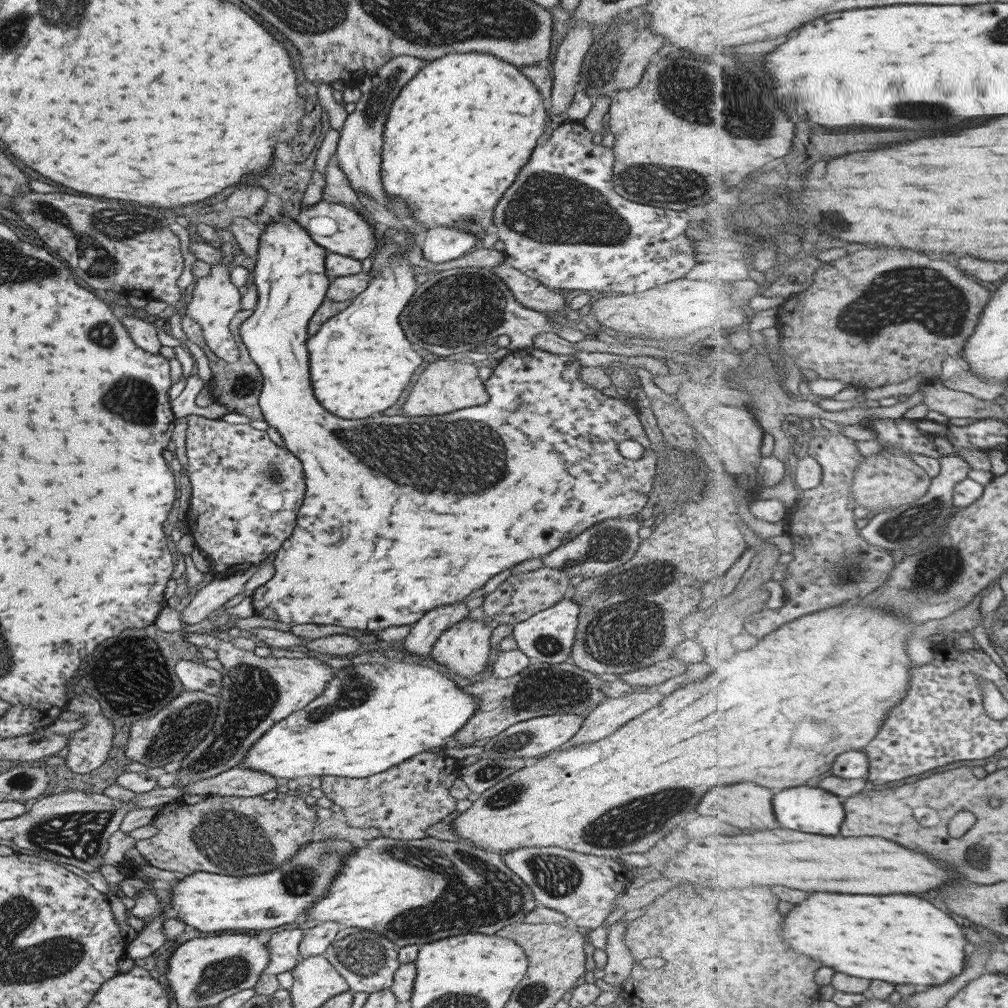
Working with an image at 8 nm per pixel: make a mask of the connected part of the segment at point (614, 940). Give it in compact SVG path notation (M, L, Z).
M617 921L611 926L610 937L606 939L606 964L602 968L604 970L602 980L607 984L619 986L620 982L624 982L625 978L630 975L632 958L622 944L623 930L627 924Z

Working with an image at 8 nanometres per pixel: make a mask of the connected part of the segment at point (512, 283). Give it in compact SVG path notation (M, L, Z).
M499 264L490 270L501 278L501 281L507 286L507 290L511 292L513 299L521 306L537 312L552 314L558 312L567 303L561 294L555 294L537 280L527 277L508 264Z

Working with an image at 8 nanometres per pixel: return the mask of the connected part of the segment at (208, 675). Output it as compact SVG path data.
M178 660L174 673L182 684L182 690L200 690L205 694L217 695L222 688L221 673L207 668L203 663L191 660Z

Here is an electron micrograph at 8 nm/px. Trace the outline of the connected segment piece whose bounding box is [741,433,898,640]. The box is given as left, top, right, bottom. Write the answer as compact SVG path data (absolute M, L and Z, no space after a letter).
M832 433L827 438L817 438L810 440L807 448L809 457L815 458L821 463L823 468L823 480L819 486L809 488L809 490L799 490L799 495L795 501L796 510L792 514L791 539L794 544L792 554L794 559L788 563L787 571L780 577L780 584L784 586L787 593L786 603L778 609L766 609L748 616L742 623L743 634L757 634L762 639L768 634L776 631L785 623L796 621L798 618L825 610L841 603L851 602L859 597L867 597L880 586L883 586L892 576L898 561L887 549L881 546L873 546L861 534L861 518L857 518L857 498L854 497L853 485L856 470L863 464L867 457L859 452L858 442L845 437L845 434Z

